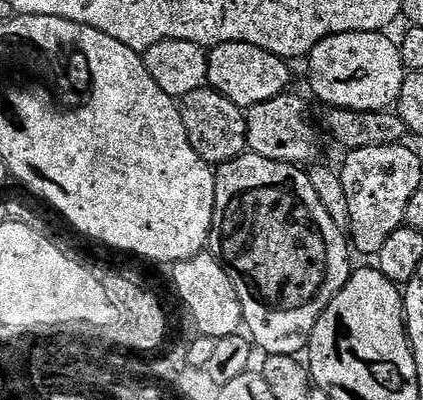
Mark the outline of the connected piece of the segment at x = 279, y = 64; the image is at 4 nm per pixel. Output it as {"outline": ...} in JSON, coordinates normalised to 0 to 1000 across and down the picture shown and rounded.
{"outline":[[[546,103],[506,113],[489,125],[489,138],[489,210],[579,278],[610,258],[629,258],[664,240],[678,225],[671,220],[690,203],[683,155],[674,145],[638,128],[619,128],[619,118],[600,118],[591,108]]]}

